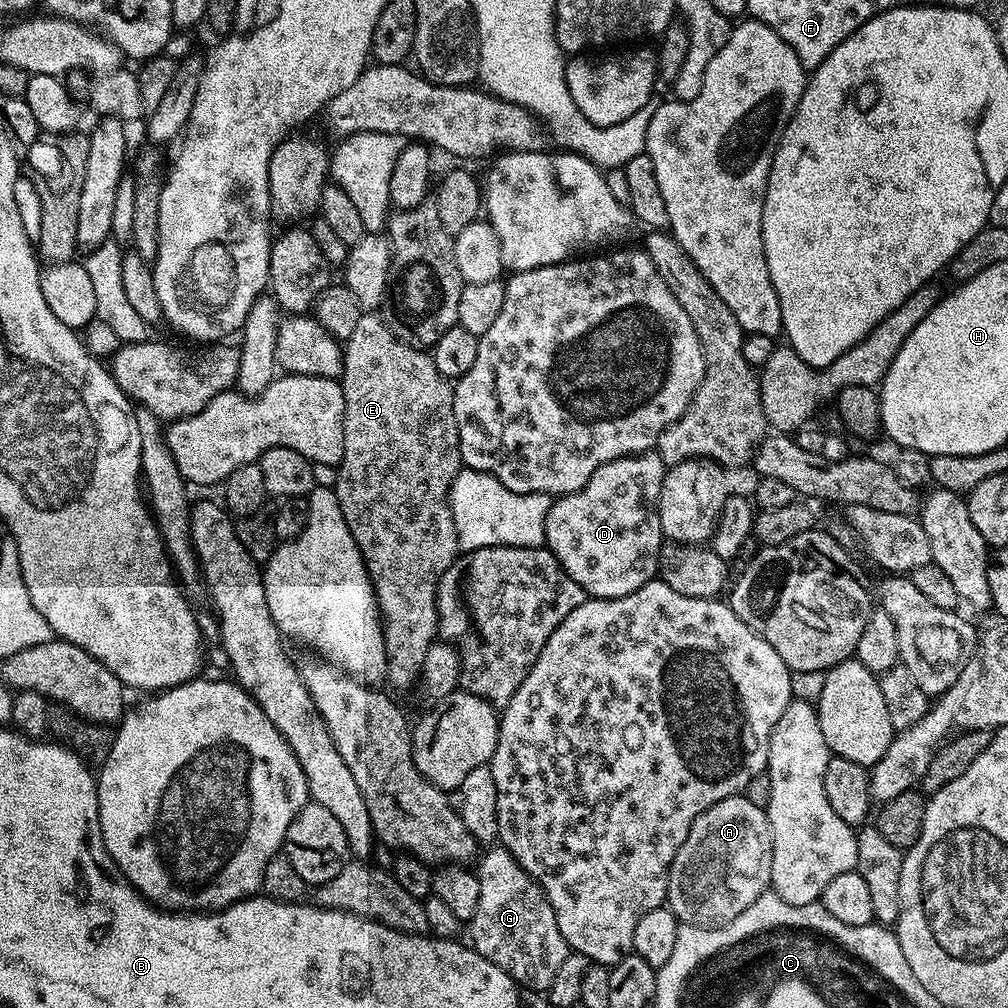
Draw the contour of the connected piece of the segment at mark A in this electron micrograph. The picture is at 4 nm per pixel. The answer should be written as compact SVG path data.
M747 795L731 796L722 802L718 802L714 806L710 806L710 810L703 812L690 826L690 834L686 834L686 842L682 842L682 846L678 850L678 854L674 858L674 862L668 871L668 899L667 907L671 908L676 919L681 924L699 924L702 928L711 928L722 924L732 923L732 917L737 911L738 903L736 899L739 896L743 898L755 898L761 892L767 891L772 883L772 831L770 830L770 822L768 821L767 811L763 807L760 808L752 800L747 800Z

